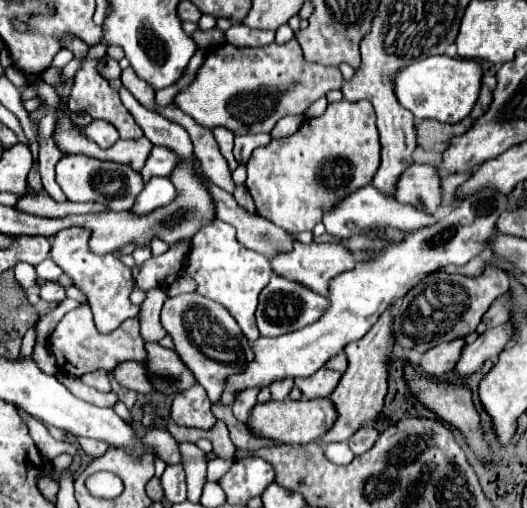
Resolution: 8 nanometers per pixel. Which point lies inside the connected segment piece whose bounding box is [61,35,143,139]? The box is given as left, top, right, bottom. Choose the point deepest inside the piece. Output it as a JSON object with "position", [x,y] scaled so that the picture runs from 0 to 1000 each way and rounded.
{"position":[171,183]}

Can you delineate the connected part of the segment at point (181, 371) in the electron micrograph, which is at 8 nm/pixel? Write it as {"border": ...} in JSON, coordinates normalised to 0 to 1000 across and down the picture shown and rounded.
{"border":[[[275,675],[275,722],[279,742],[302,778],[332,778],[332,770],[351,770],[370,758],[362,730],[343,719],[340,699],[328,687],[313,687],[298,675]]]}

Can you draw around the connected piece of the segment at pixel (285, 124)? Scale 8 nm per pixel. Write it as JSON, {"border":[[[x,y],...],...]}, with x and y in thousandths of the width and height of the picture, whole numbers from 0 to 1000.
{"border":[[[548,226],[548,230],[537,230],[514,258],[514,270],[518,274],[529,274],[529,270],[541,270],[541,266],[552,266],[560,262],[560,254],[579,238],[575,226]]]}

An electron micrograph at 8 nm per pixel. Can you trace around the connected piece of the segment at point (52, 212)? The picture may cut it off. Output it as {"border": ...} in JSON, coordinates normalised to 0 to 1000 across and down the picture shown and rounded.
{"border":[[[74,380],[74,392],[63,392],[55,384],[47,384],[36,400],[32,400],[32,411],[40,415],[55,415],[63,423],[82,423],[82,427],[123,427],[131,419],[192,419],[192,415],[203,415],[199,404],[184,400],[165,400],[165,404],[154,404],[154,400],[108,400],[101,396],[89,380],[78,384]]]}

